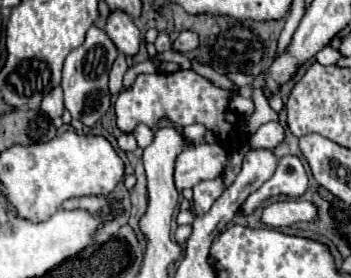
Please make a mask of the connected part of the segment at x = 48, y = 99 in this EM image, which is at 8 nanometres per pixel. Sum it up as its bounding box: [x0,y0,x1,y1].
[42,87,64,119]

